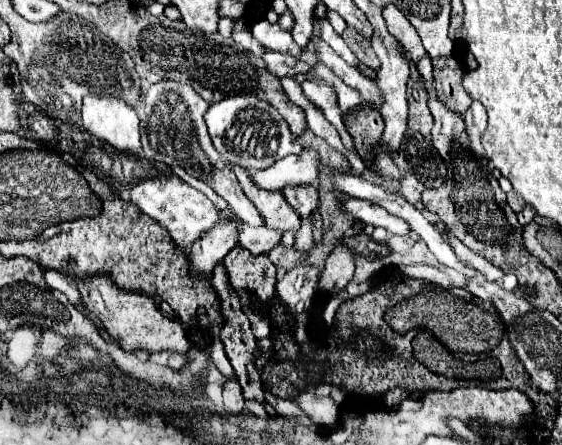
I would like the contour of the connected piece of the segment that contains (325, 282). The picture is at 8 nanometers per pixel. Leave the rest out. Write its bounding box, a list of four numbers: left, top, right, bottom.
[319,243,355,297]

